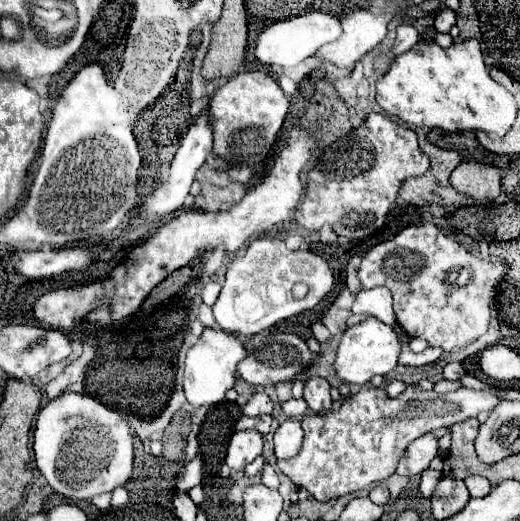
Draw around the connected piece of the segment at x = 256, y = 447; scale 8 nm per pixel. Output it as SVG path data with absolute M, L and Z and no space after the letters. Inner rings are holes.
M257 430L235 432L231 436L225 462L233 470L243 470L257 456L261 456L261 450L263 450L263 436Z

